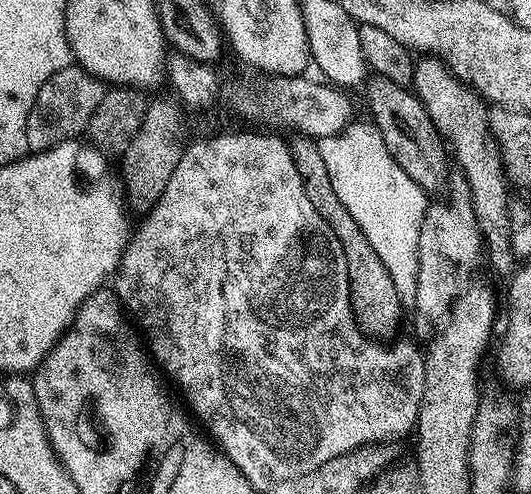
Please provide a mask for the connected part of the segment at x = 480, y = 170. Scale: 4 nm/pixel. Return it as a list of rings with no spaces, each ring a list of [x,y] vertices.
[[[432,56],[416,59],[411,89],[427,108],[435,128],[445,139],[452,161],[461,165],[460,173],[467,180],[473,197],[484,257],[489,257],[489,266],[495,273],[512,275],[515,255],[509,227],[511,186],[505,177],[505,166],[501,163],[501,150],[489,133],[490,107],[476,90],[454,76],[453,71],[440,58]]]

